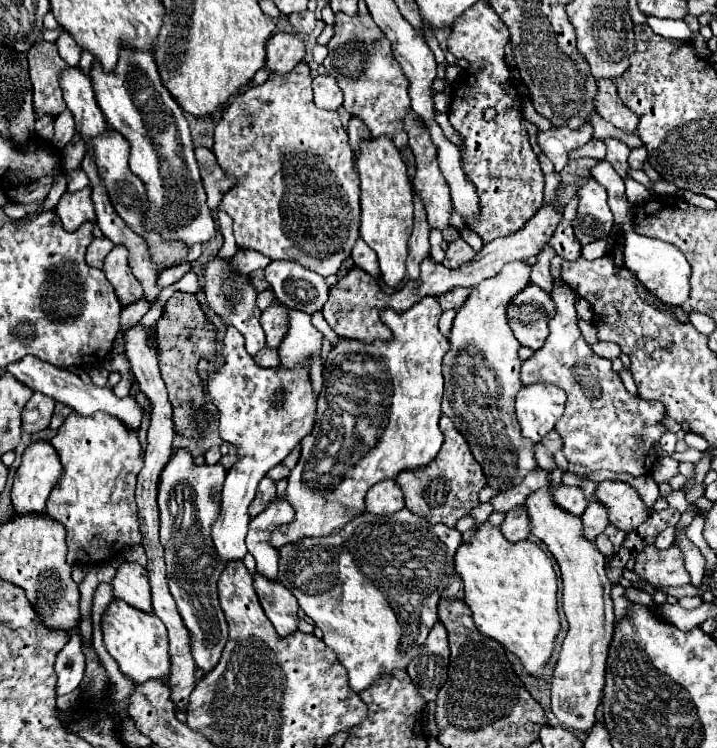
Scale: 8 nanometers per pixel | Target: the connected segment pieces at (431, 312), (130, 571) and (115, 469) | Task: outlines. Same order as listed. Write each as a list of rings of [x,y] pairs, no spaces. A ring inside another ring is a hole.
[[[425,296],[409,310],[397,314],[391,308],[381,312],[381,320],[393,330],[391,342],[355,342],[343,340],[335,346],[323,364],[323,392],[317,400],[315,426],[301,444],[301,458],[289,474],[287,500],[295,508],[295,520],[273,534],[277,548],[303,538],[323,538],[333,530],[343,528],[351,518],[365,512],[365,496],[371,486],[381,480],[397,478],[403,470],[427,466],[443,444],[439,428],[443,374],[441,362],[449,350],[449,340],[439,332],[437,320],[441,306],[435,296]]]
[[[135,562],[121,564],[111,584],[115,598],[125,600],[133,608],[151,612],[151,584],[147,578],[147,570],[143,566]]]
[[[71,414],[63,426],[57,430],[57,436],[51,440],[55,450],[59,452],[59,458],[63,462],[63,476],[49,494],[47,500],[47,516],[53,520],[65,524],[67,528],[67,564],[73,566],[75,562],[81,562],[85,566],[101,564],[111,556],[121,554],[123,548],[143,544],[143,536],[139,530],[139,516],[135,510],[135,488],[137,488],[137,476],[143,468],[143,446],[139,442],[137,430],[127,428],[119,418],[111,414],[93,414],[93,416],[81,416]]]

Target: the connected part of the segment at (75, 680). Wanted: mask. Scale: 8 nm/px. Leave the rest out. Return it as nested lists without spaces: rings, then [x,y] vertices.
[[[77,632],[71,634],[69,642],[63,646],[55,660],[57,672],[57,694],[69,694],[83,682],[85,676],[85,654],[81,646],[81,636]]]

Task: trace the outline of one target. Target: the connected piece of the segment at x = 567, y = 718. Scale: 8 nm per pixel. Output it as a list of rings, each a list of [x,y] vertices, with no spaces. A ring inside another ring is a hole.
[[[549,486],[531,494],[525,508],[531,520],[531,534],[537,536],[559,562],[563,578],[563,610],[569,622],[569,632],[561,646],[559,664],[551,682],[551,710],[563,726],[571,726],[577,732],[589,732],[595,726],[595,710],[603,698],[607,648],[615,628],[611,582],[605,572],[607,562],[595,542],[583,538],[581,518],[555,506]]]

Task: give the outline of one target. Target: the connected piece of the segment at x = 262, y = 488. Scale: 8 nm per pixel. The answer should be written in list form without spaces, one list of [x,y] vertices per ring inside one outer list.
[[[265,476],[265,478],[259,482],[255,500],[253,500],[251,506],[249,506],[249,514],[251,514],[251,518],[257,516],[259,512],[263,512],[265,506],[267,506],[273,498],[275,498],[275,482],[273,482],[269,476]]]

